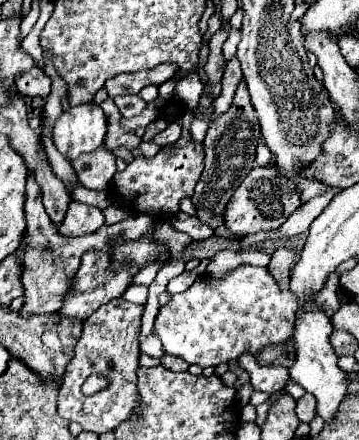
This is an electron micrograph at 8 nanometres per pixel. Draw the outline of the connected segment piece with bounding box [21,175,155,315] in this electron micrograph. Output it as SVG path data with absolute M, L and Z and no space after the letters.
M33 175L27 177L27 203L25 203L25 215L27 215L27 229L25 229L25 255L23 255L23 275L21 281L25 285L25 305L23 315L35 315L35 313L55 313L63 305L63 297L69 291L69 283L73 281L81 257L89 249L109 252L109 241L135 241L135 237L143 237L143 233L153 233L155 223L149 215L143 213L131 213L127 219L115 223L115 225L103 225L91 235L79 237L61 237L57 227L49 221L45 207L41 203L41 189Z

